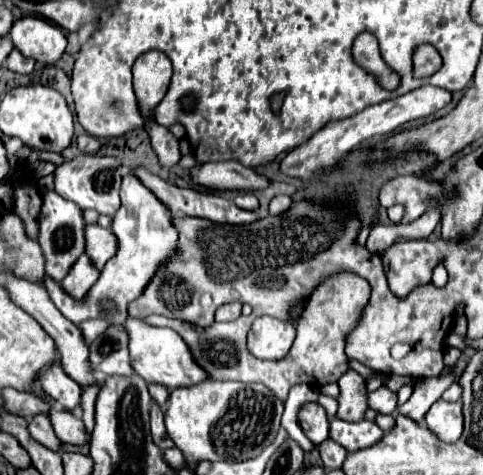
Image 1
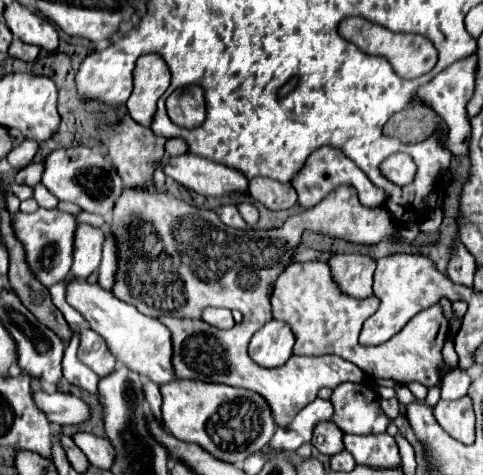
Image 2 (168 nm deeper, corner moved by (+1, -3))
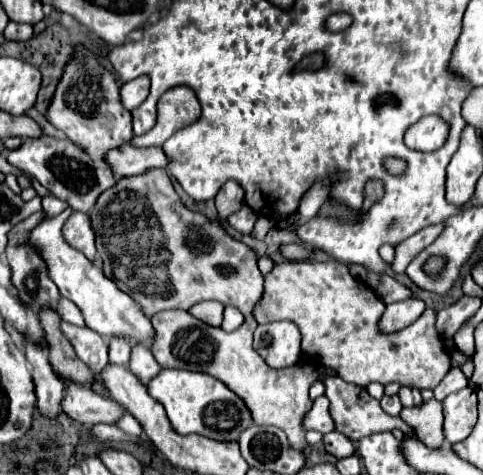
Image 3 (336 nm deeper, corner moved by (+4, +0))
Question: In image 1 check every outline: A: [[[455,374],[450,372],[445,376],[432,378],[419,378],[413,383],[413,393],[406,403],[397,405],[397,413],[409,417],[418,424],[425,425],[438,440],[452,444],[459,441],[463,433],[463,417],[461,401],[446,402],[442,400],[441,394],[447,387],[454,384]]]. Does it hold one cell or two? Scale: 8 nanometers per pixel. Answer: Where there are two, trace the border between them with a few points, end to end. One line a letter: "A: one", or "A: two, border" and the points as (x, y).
A: two, border (441, 398), (438, 398), (427, 409), (424, 414), (424, 424)

